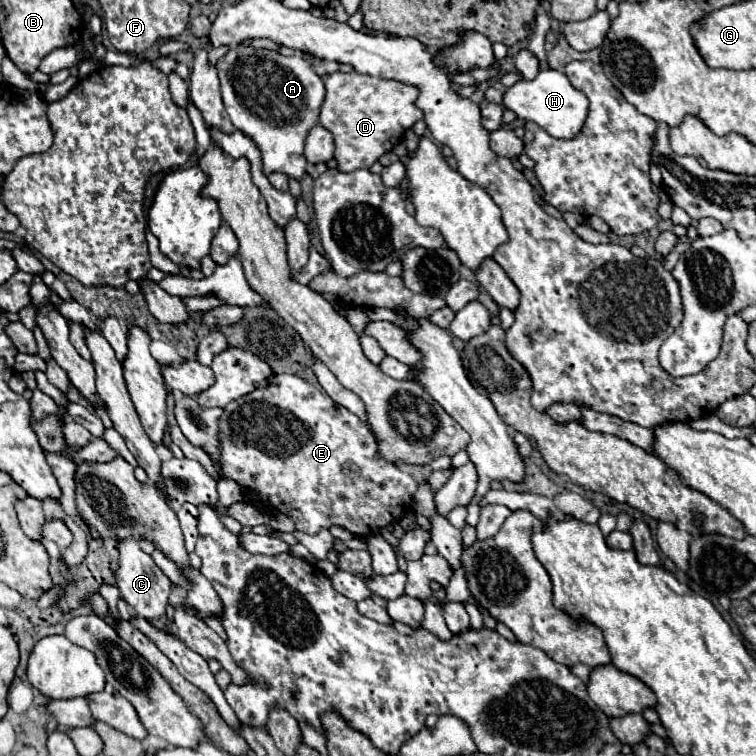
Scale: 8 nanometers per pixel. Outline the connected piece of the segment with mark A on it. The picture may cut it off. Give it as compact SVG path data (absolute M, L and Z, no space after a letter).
M235 45L217 61L221 93L231 123L247 131L259 143L263 171L283 171L291 179L301 179L307 169L303 143L319 119L319 107L325 97L323 79L301 57L285 57L277 51Z

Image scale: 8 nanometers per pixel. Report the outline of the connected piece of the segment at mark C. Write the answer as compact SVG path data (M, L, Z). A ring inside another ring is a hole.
M133 537L117 541L119 549L119 569L115 571L115 579L121 591L121 597L131 605L131 609L145 619L159 619L165 615L167 597L171 589L171 581L163 575L163 571L153 563L151 555L143 553Z

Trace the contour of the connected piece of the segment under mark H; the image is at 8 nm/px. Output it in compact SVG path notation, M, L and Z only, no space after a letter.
M543 69L533 81L519 79L513 87L505 91L503 105L511 111L517 113L519 119L523 121L533 121L539 127L543 127L551 137L557 139L573 139L583 131L587 111L589 111L589 99L575 89L567 75L557 71L557 69Z

